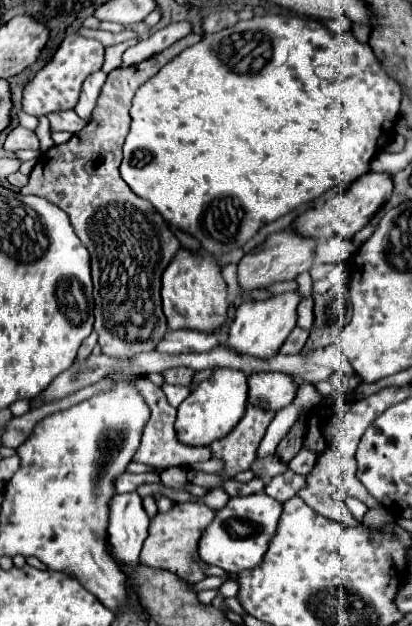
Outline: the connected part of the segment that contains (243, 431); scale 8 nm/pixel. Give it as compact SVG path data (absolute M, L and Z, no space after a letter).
M249 405L239 425L235 425L235 429L227 437L221 437L219 441L211 443L213 457L225 461L223 475L227 479L251 467L255 451L259 449L259 443L265 435L265 425L271 423L273 415L275 415L273 411L263 411Z

